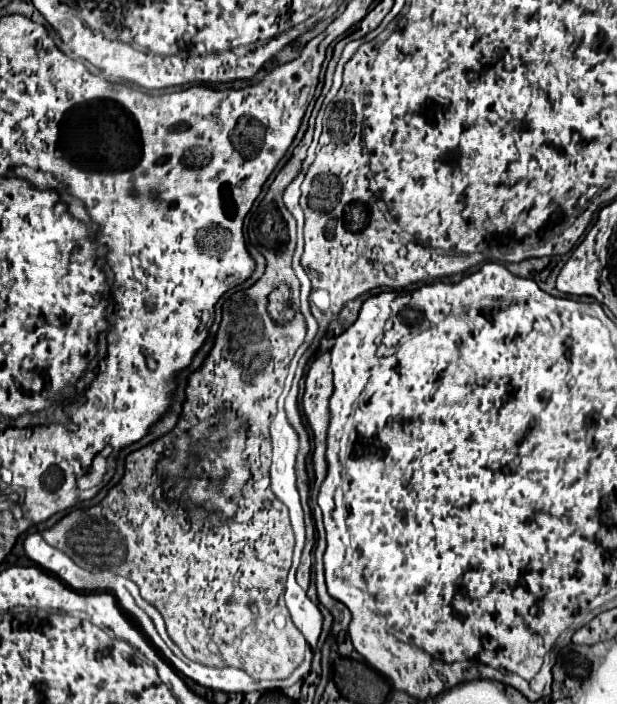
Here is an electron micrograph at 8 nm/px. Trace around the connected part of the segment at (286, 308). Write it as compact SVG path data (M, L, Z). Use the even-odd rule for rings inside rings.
M280 284L268 296L268 312L274 322L288 322L294 318L294 308L290 306L290 288Z

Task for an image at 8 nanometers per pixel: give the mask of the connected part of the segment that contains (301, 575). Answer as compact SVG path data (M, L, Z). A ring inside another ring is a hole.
M308 538L308 544L304 548L304 554L302 554L302 562L298 566L298 572L296 572L296 580L298 584L306 590L310 586L310 576L312 576L312 550L316 546L316 538Z

